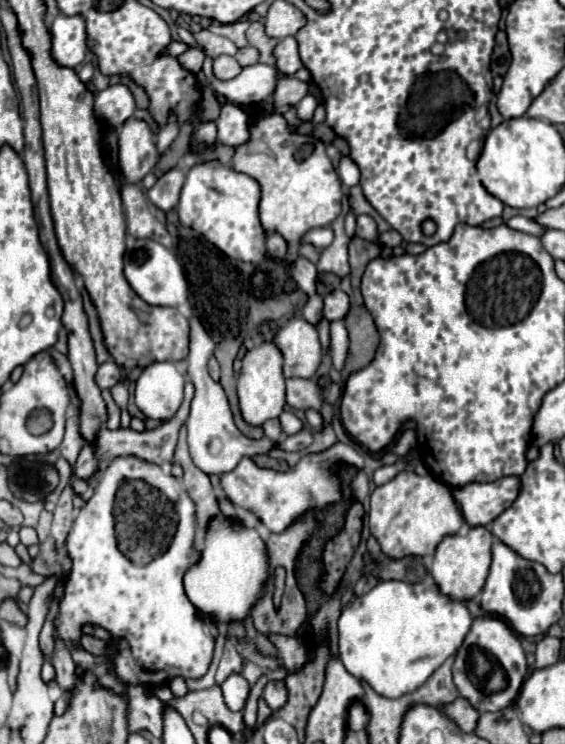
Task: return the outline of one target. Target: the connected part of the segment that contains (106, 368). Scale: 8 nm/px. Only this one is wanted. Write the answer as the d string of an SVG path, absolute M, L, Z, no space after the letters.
M108 359L96 371L96 383L98 383L98 387L100 389L112 389L120 381L120 373L122 373L120 367L112 359Z

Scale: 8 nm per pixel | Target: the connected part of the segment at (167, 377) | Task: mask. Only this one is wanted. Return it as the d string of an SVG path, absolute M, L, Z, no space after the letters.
M170 361L148 365L136 381L136 407L148 419L172 419L184 399L184 377Z

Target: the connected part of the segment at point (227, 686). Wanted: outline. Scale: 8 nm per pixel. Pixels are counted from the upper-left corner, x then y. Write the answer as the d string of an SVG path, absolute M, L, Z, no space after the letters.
M230 675L222 685L224 701L232 711L242 711L250 693L250 685L242 675Z

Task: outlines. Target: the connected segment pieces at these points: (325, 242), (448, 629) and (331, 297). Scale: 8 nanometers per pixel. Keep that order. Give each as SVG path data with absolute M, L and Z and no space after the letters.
M316 227L316 229L310 229L304 237L306 243L312 243L318 251L326 249L333 241L333 231L330 227Z
M432 579L420 583L404 583L404 581L380 581L372 591L364 597L354 599L352 605L344 607L338 619L338 651L340 661L346 671L356 679L366 681L378 695L382 697L400 697L416 691L426 679L462 645L474 617L460 603L438 593L438 587Z
M334 289L324 297L324 319L328 321L346 319L348 311L350 311L350 299L342 289Z

